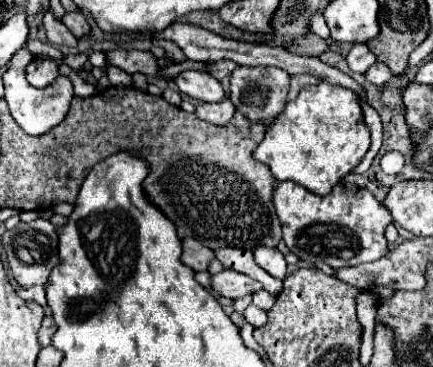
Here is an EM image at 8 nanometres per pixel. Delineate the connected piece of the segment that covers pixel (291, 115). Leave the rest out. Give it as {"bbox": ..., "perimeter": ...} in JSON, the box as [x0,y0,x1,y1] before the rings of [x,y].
{"bbox":[252,81,370,195],"perimeter":[[[320,81],[318,85],[306,85],[300,89],[294,101],[286,103],[282,115],[268,127],[262,143],[256,147],[252,157],[260,163],[266,163],[278,181],[294,181],[316,195],[326,195],[332,191],[342,177],[346,177],[366,155],[370,147],[370,131],[364,123],[364,113],[360,107],[360,97],[340,85],[330,85],[328,81]]]}

